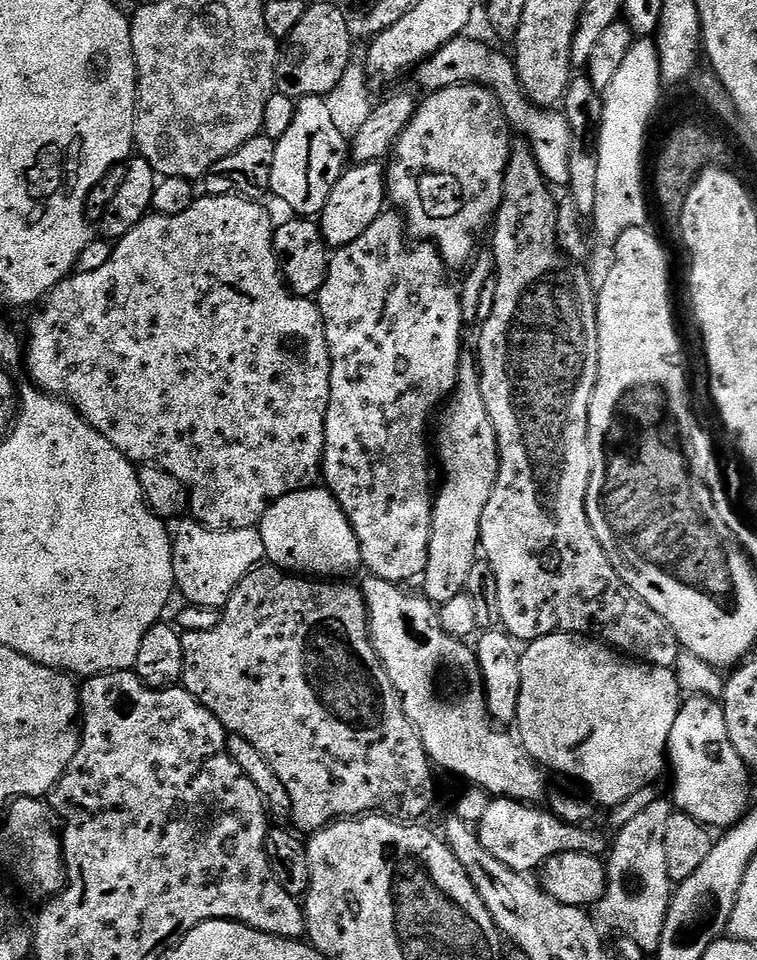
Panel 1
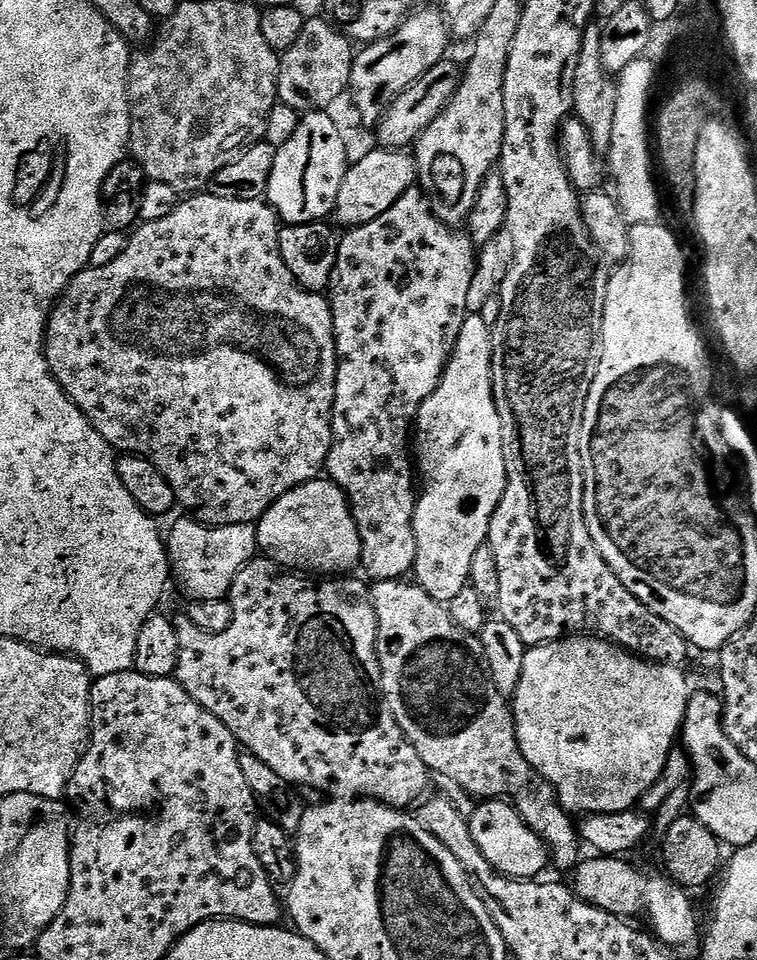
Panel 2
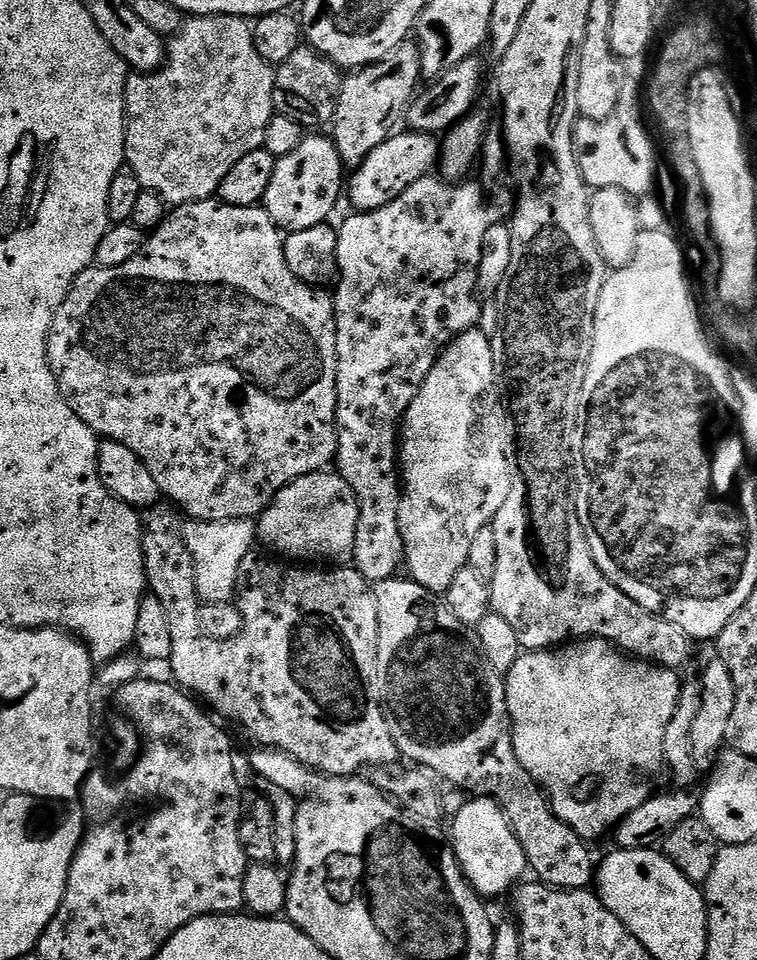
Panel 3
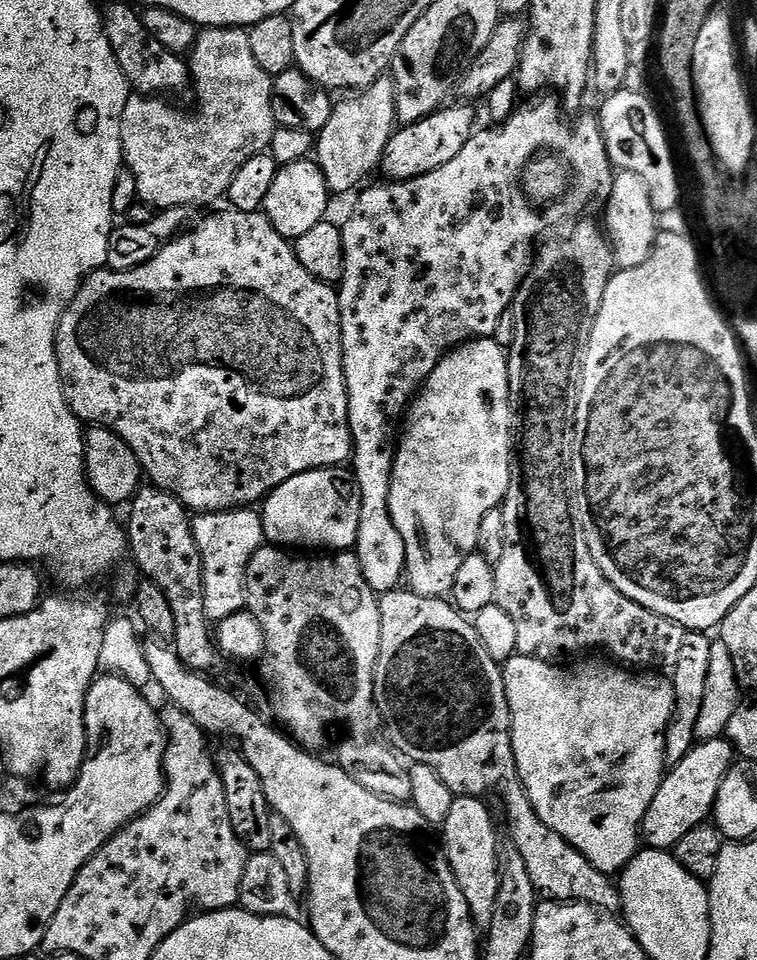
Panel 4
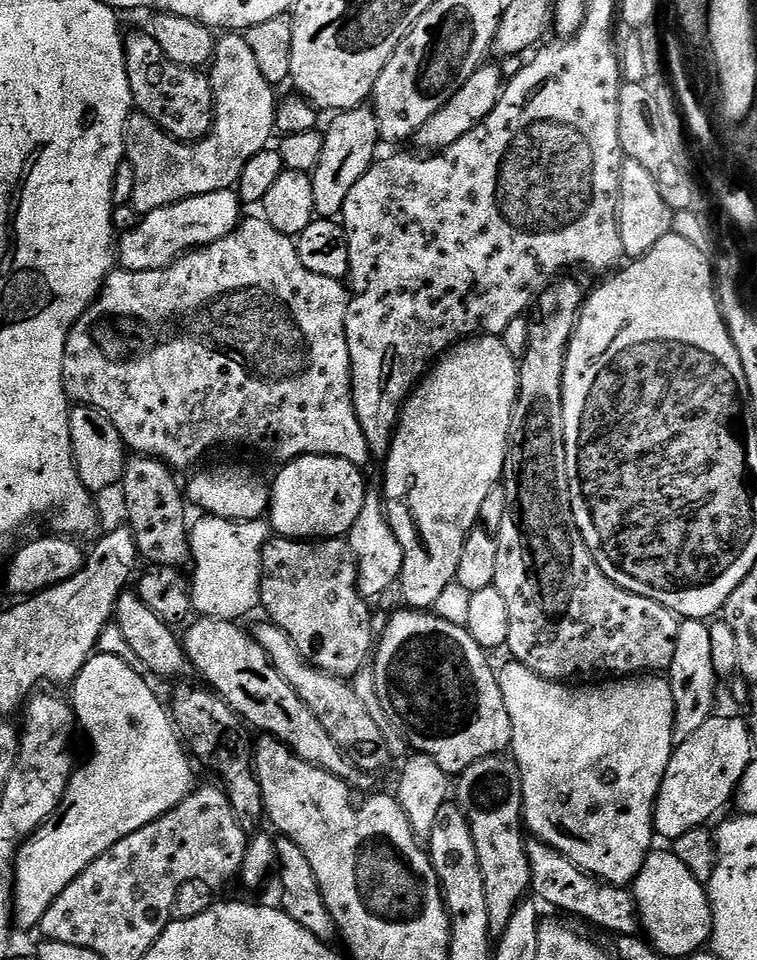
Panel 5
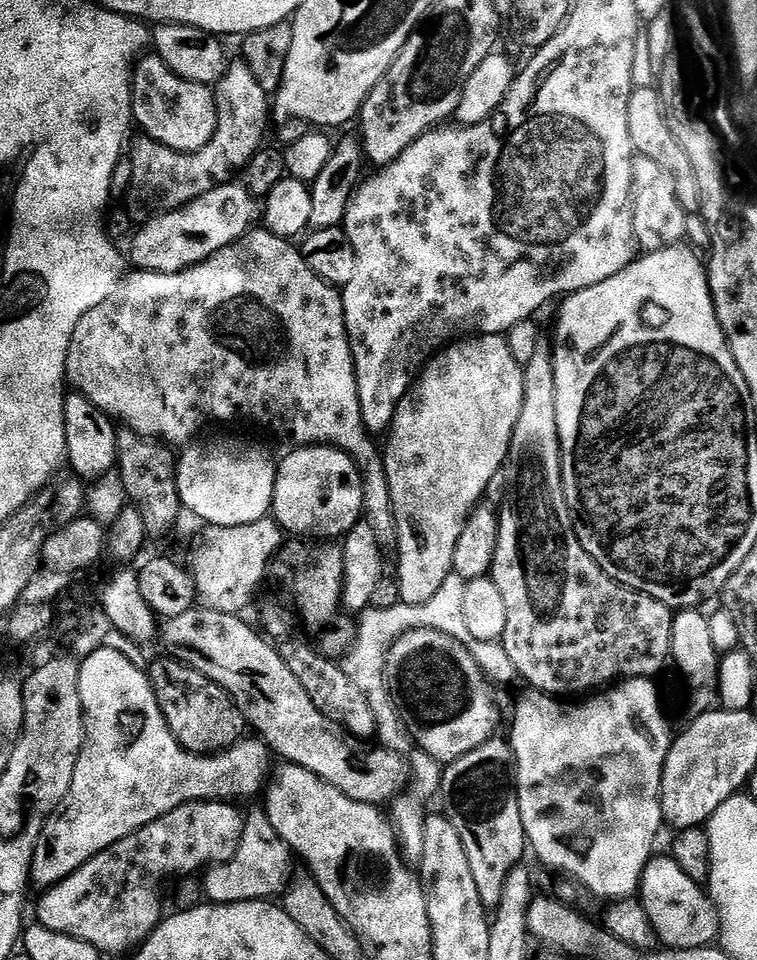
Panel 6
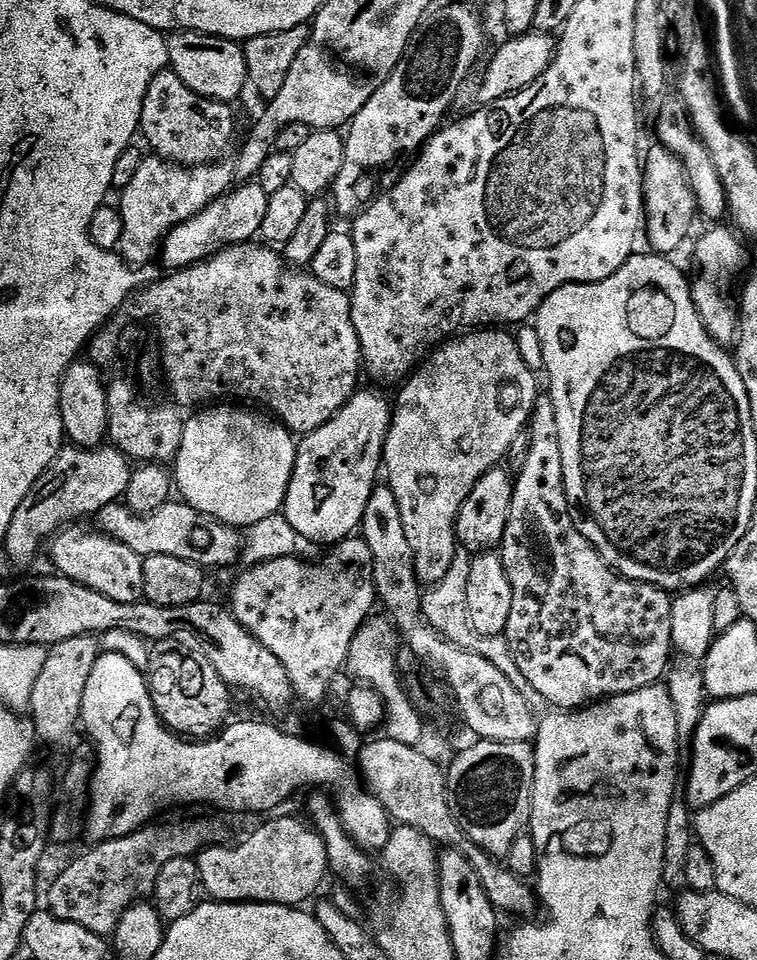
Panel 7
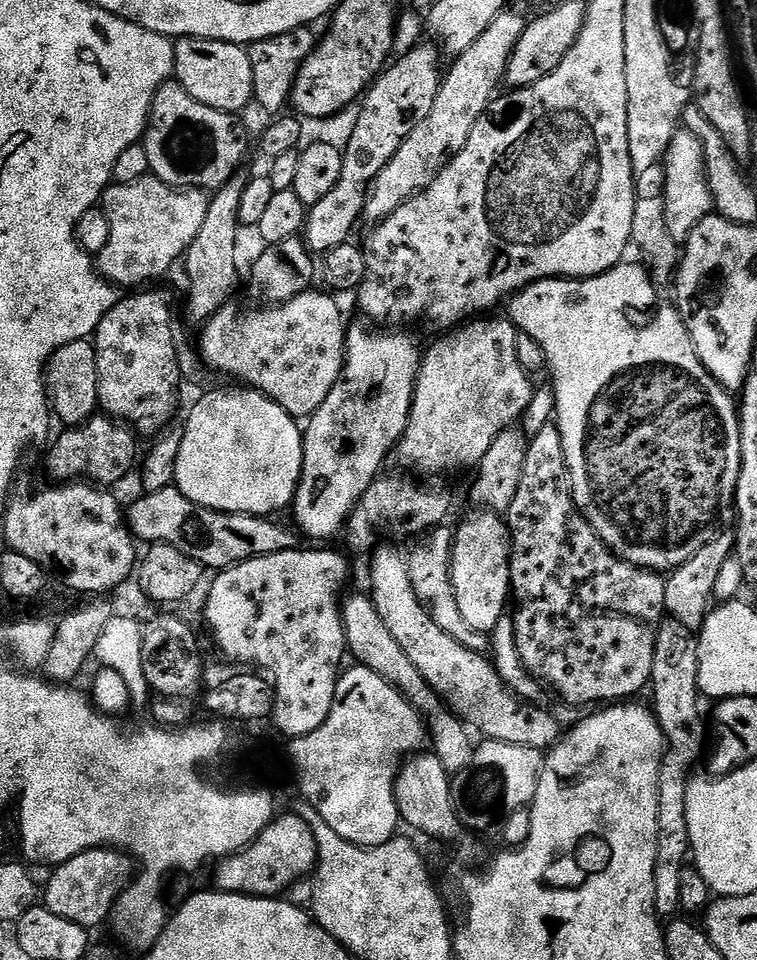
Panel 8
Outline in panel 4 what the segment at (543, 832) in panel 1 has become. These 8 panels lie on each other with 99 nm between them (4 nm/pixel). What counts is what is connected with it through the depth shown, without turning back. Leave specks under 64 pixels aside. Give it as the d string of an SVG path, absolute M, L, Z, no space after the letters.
M456 796L442 825L444 853L448 855L454 878L466 898L466 906L470 906L472 918L480 926L491 924L494 918L502 867L500 836L496 833L492 812L484 802L479 796Z

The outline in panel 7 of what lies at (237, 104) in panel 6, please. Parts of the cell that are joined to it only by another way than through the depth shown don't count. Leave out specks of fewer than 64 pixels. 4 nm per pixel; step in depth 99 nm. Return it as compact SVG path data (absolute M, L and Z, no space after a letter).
M155 154L145 155L142 167L130 186L119 193L118 207L122 214L122 242L118 252L127 264L141 266L161 255L161 245L176 226L194 218L200 211L220 196L229 193L234 184L234 168L231 163L213 162L185 166L161 160Z

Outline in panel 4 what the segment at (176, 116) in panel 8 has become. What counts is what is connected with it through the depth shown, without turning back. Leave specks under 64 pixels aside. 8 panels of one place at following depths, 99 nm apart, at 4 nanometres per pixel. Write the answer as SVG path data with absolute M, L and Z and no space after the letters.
M108 4L103 5L102 19L104 21L104 33L114 50L114 58L118 58L118 66L122 66L122 74L126 74L129 85L137 93L145 96L160 96L168 94L164 92L180 92L190 84L190 73L188 71L188 60L181 53L166 50L150 30L146 30L144 21L139 11L135 12L128 4Z

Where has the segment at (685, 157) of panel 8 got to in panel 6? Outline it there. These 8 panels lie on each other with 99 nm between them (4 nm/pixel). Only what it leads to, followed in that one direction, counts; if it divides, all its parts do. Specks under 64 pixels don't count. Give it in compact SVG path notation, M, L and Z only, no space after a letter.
M639 154L632 157L632 213L637 245L645 253L657 252L681 243L688 232L688 216L676 193L676 184L665 165Z

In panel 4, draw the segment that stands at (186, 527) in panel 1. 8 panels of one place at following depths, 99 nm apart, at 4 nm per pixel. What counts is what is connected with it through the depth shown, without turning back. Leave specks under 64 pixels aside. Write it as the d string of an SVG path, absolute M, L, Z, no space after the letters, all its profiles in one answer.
M251 507L233 508L230 512L206 512L192 520L192 537L198 542L198 550L204 567L204 614L209 621L218 622L246 608L244 579L248 573L250 558L259 548L265 547L264 521L259 511Z

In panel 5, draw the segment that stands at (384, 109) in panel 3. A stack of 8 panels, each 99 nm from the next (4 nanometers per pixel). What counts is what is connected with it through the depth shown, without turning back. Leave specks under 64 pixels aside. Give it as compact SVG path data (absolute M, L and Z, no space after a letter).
M371 107L351 108L349 112L333 115L331 119L332 125L324 132L322 158L316 169L310 173L316 214L320 218L336 218L343 213L350 190L354 190L358 178L372 169L378 156L376 144L381 143L378 118Z

